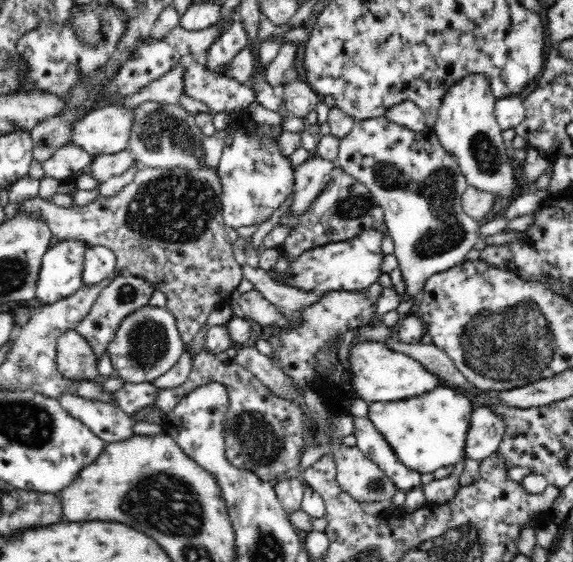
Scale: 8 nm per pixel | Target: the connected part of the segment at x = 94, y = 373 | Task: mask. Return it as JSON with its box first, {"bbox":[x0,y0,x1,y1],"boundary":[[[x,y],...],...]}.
{"bbox":[55,330,101,380],"boundary":[[[69,330],[59,336],[55,363],[59,373],[71,380],[101,380],[91,348],[75,330]]]}

